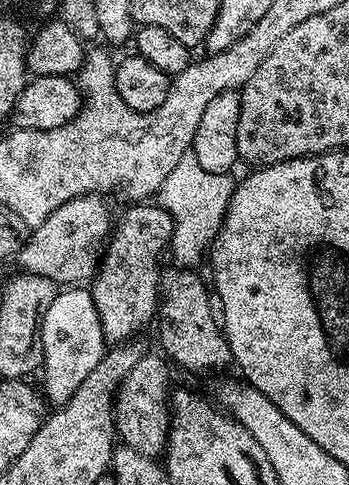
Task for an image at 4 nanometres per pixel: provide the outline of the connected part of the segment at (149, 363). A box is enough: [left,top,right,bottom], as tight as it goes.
[114,355,170,459]

